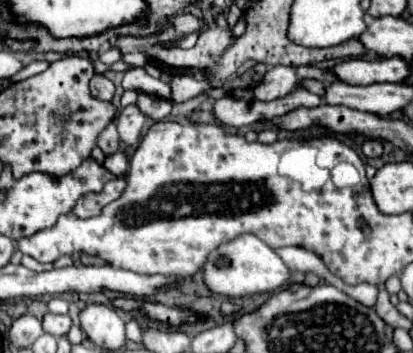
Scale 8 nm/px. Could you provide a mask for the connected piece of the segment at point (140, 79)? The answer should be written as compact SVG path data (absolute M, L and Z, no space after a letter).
M132 67L132 69L128 69L124 73L122 87L124 89L138 89L138 91L144 91L148 95L156 95L156 97L162 97L162 99L170 99L170 85L166 85L160 79L150 77L144 71L144 67Z

